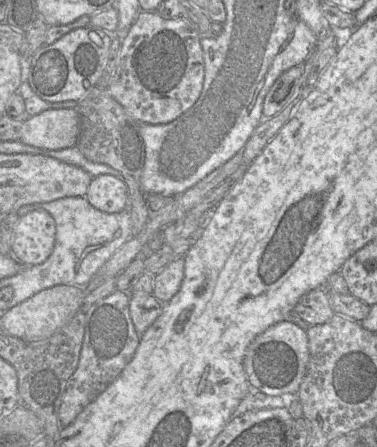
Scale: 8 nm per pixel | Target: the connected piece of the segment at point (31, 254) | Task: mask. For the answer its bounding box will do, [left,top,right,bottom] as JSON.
[11,209,56,265]

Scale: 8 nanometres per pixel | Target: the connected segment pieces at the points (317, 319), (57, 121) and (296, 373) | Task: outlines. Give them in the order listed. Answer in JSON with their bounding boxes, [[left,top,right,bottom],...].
[[293,288,335,325],[19,109,80,150],[243,321,309,396]]

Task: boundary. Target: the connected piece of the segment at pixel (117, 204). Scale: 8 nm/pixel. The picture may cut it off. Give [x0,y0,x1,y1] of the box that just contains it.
[85,174,128,213]

